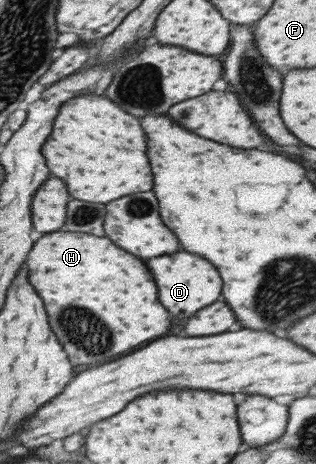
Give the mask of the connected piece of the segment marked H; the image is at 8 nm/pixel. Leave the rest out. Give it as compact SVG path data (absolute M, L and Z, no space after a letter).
M83 232L45 234L31 246L25 266L27 282L41 298L47 312L47 324L67 352L71 366L101 366L113 362L115 356L133 352L133 348L163 336L169 328L169 314L161 304L157 304L157 288L153 278L147 274L145 264L111 244L107 238L97 238Z

